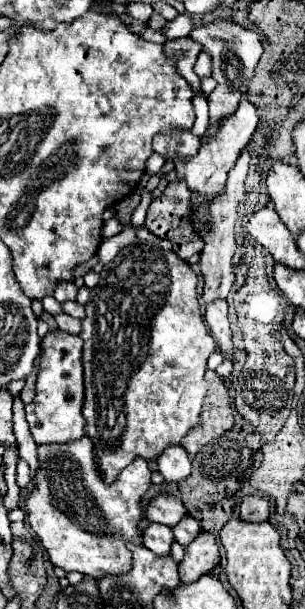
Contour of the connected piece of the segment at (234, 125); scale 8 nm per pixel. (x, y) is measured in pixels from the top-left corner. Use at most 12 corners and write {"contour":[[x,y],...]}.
{"contour":[[242,96],[236,112],[174,162],[190,190],[214,198],[252,138],[258,106]]}

